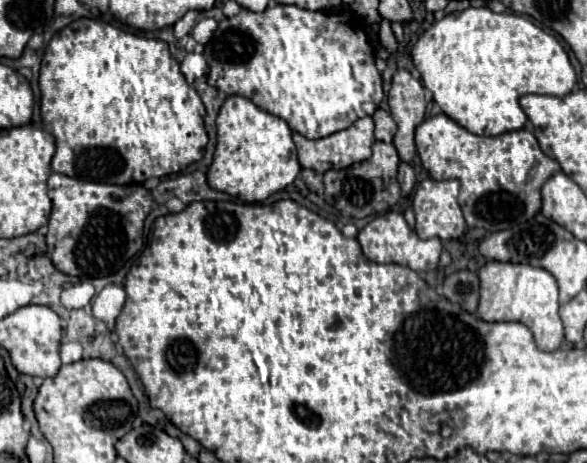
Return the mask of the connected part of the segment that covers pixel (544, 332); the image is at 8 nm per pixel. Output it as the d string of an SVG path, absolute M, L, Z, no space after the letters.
M488 261L480 271L480 301L476 317L484 321L518 321L524 323L536 339L536 345L542 351L554 351L564 339L562 321L558 315L558 285L556 279L540 269L530 265L514 265L502 261Z

